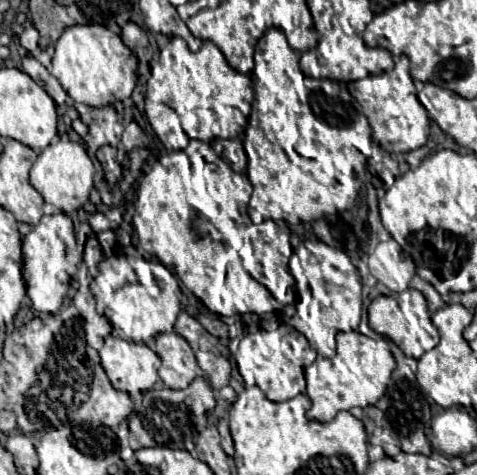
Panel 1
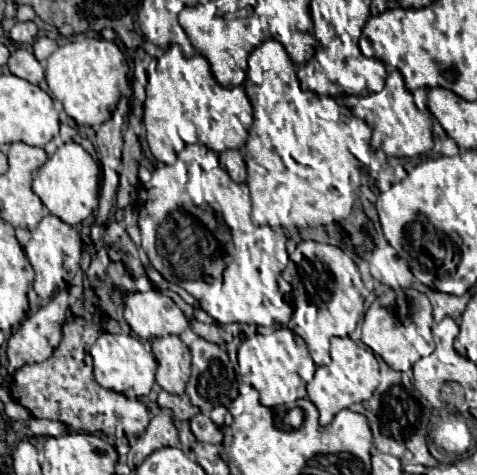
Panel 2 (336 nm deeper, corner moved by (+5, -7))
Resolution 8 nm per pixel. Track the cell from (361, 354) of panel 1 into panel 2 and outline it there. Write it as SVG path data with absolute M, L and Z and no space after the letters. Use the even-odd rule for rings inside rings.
M345 336L345 338L331 338L331 364L317 368L315 378L307 384L307 392L309 400L317 406L321 414L319 422L327 426L339 410L349 408L355 402L369 400L377 384L379 384L379 364L375 354L369 348L355 344L351 338Z

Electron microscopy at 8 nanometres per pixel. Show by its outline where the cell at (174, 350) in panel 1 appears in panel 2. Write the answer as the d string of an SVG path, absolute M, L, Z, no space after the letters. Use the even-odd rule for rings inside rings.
M179 336L153 338L151 346L157 360L157 384L171 394L183 394L191 376L189 348Z

